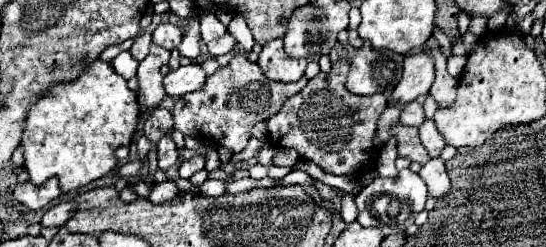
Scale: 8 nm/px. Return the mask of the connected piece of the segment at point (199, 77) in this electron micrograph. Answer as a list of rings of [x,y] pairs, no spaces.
[[[190,63],[186,67],[178,67],[176,71],[170,71],[164,77],[164,87],[166,87],[166,95],[174,95],[180,97],[184,93],[196,91],[204,85],[206,81],[206,73],[202,71],[200,65]]]

